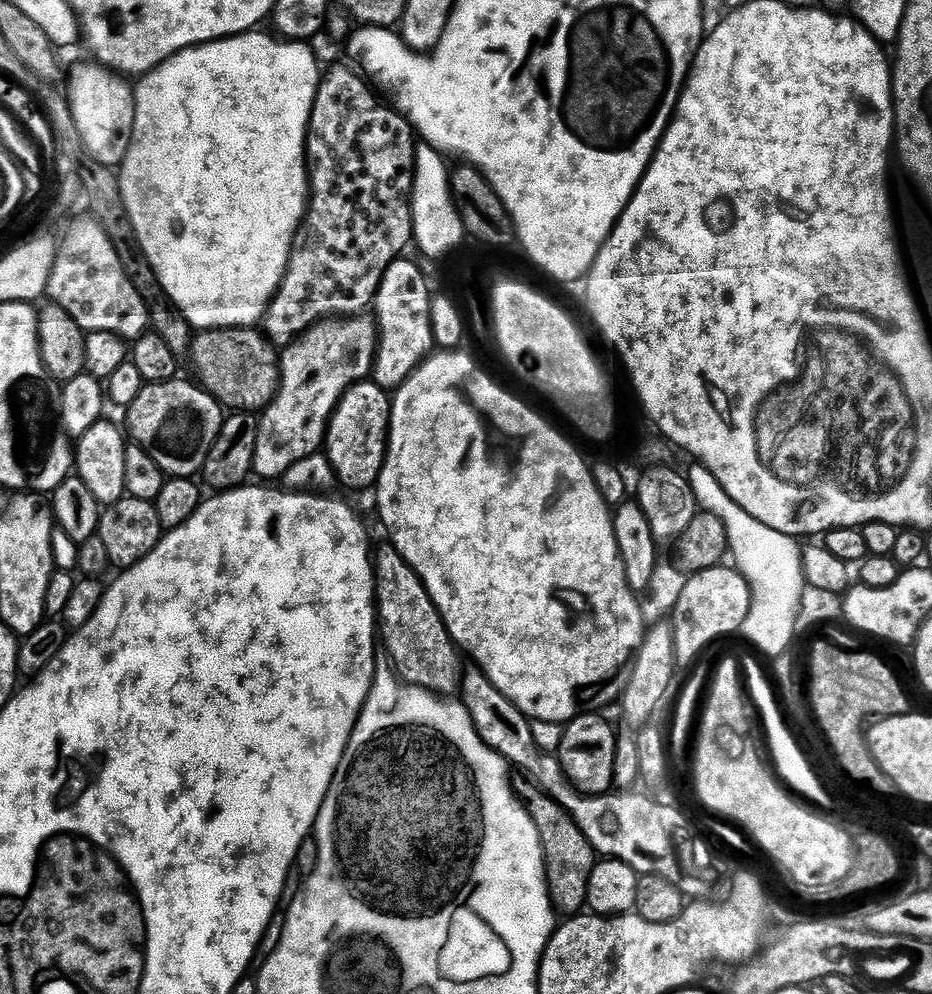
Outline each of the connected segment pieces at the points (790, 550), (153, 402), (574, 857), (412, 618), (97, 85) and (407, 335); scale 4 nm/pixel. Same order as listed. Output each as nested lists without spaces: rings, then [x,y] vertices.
[[[696,466],[693,472],[687,473],[688,482],[699,486],[698,496],[705,509],[715,513],[726,526],[730,556],[733,556],[735,567],[748,579],[748,587],[752,590],[752,601],[756,603],[756,616],[764,612],[764,600],[784,600],[788,604],[788,596],[796,592],[796,588],[806,588],[806,573],[802,548],[793,537],[782,534],[746,514],[732,500],[727,499],[720,484],[709,468]]]
[[[173,378],[160,383],[145,383],[132,404],[126,408],[129,428],[127,431],[130,436],[130,431],[132,431],[132,436],[136,439],[133,441],[139,447],[144,448],[146,454],[150,454],[150,458],[154,458],[154,462],[158,462],[158,466],[169,477],[192,478],[203,469],[207,462],[210,450],[220,436],[226,412],[220,401],[215,400],[209,392],[204,391],[199,383],[193,382],[191,379],[189,379],[190,381],[180,379]]]
[[[517,783],[514,791],[526,805],[534,826],[538,826],[538,834],[544,851],[544,873],[548,879],[548,895],[551,896],[557,913],[579,913],[588,903],[588,883],[590,874],[598,863],[597,852],[592,848],[591,842],[587,840],[586,834],[562,805],[552,800],[536,784],[525,783]]]
[[[385,542],[374,552],[378,636],[392,659],[395,675],[405,684],[425,688],[448,698],[461,687],[462,653],[446,630],[444,619],[434,606],[418,574],[402,558],[396,545]]]
[[[95,62],[87,63],[78,65],[72,72],[72,81],[66,84],[68,102],[81,136],[82,148],[99,163],[119,166],[132,141],[136,93],[123,75]]]
[[[404,258],[396,259],[396,261],[384,271],[384,278],[380,282],[380,291],[376,293],[374,301],[374,309],[376,308],[376,324],[380,327],[380,332],[378,331],[378,349],[374,359],[376,363],[374,376],[384,390],[395,389],[397,385],[405,379],[405,376],[411,371],[411,368],[417,363],[417,361],[419,361],[426,353],[429,353],[434,346],[431,330],[431,318],[429,316],[430,288],[420,288],[420,277],[424,274],[424,272],[400,272],[400,268],[404,268]]]

